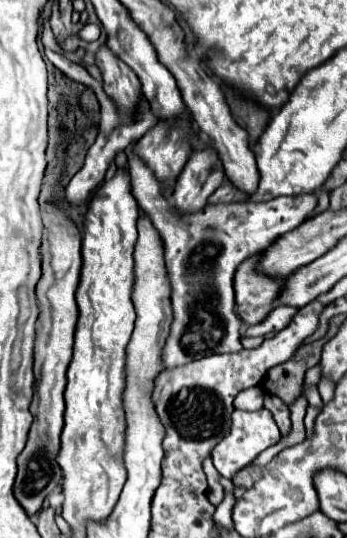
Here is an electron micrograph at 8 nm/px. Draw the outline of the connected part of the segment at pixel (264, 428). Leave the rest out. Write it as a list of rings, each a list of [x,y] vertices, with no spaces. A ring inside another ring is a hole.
[[[234,409],[232,423],[234,423],[234,427],[232,427],[230,435],[222,443],[218,443],[218,447],[212,451],[214,467],[226,479],[232,479],[240,469],[244,469],[248,463],[252,463],[264,449],[268,449],[280,441],[280,431],[278,431],[278,427],[272,419],[272,413],[268,409],[260,409],[254,413]]]

